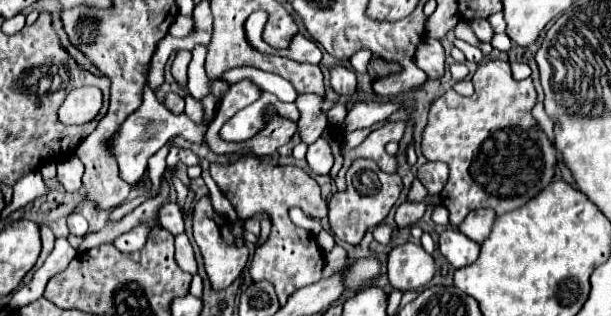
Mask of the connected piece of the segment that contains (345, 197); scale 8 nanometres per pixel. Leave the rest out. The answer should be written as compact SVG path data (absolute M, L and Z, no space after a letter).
M377 169L377 175L379 175L379 181L381 181L379 193L375 193L375 195L361 195L361 193L349 183L345 191L335 193L333 199L329 201L329 225L331 225L331 231L333 231L339 239L343 239L343 241L347 241L347 243L351 243L351 245L359 243L369 227L377 227L377 225L387 217L387 213L391 211L391 207L395 205L399 193L401 193L401 189L403 189L401 177L399 177L397 173L387 175L387 173L383 173L381 169Z

